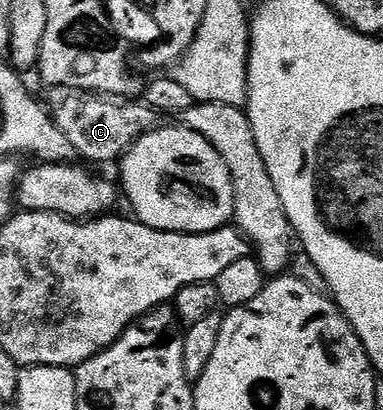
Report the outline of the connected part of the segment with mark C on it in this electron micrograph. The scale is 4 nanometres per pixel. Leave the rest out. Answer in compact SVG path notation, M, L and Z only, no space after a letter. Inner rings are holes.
M74 90L64 91L55 100L53 119L55 124L73 142L73 150L80 161L91 164L111 164L122 161L124 154L144 134L160 127L160 113L145 102L124 102L110 96L97 96ZM139 103L139 104L135 104ZM91 163L91 164L90 164Z

